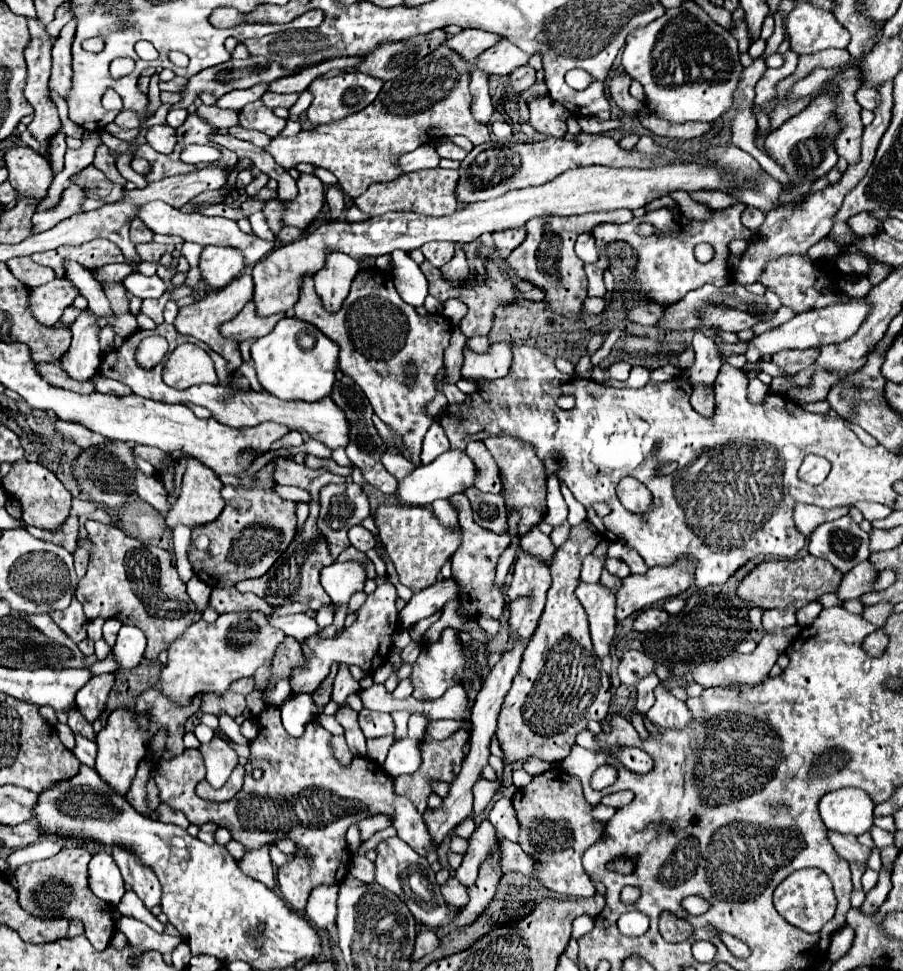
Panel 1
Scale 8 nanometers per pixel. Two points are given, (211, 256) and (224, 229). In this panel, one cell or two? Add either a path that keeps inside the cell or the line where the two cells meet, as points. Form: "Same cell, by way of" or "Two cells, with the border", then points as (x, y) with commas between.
Two cells, with the border (205, 248), (209, 246), (222, 246), (227, 248), (238, 249), (239, 252), (242, 252), (243, 266), (245, 266)

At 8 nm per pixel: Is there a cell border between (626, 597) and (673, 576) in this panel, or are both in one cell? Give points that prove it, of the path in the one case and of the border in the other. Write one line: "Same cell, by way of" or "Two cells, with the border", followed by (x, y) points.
Same cell, by way of (638, 591)

